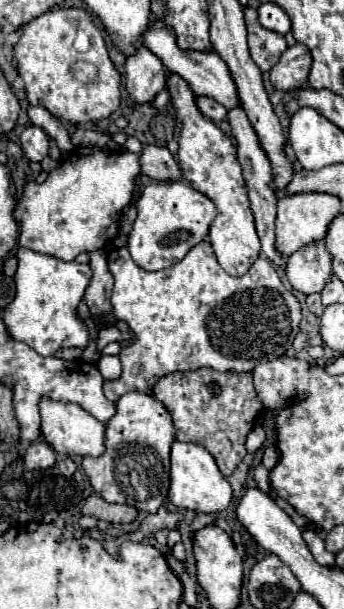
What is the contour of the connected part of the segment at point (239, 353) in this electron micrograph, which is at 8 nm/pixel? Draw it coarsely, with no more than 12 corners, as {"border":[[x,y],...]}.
{"border":[[210,242],[158,272],[108,254],[112,402],[172,372],[250,372],[284,356],[300,302],[258,258],[220,268]]}

